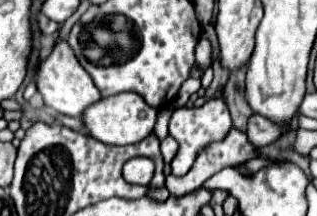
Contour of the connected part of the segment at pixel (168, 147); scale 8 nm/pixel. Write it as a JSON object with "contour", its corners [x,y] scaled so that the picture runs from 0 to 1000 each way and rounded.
{"contour":[[[527,625],[527,644],[508,653],[508,708],[514,708],[521,755],[539,755],[539,736],[546,736],[552,708],[558,708],[558,653]]]}

